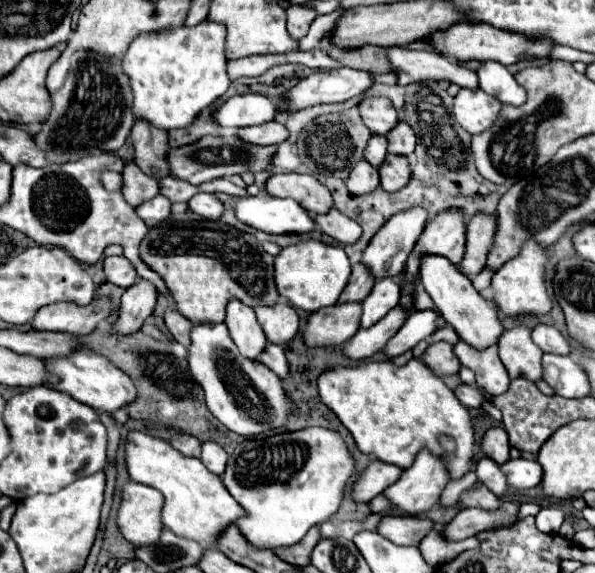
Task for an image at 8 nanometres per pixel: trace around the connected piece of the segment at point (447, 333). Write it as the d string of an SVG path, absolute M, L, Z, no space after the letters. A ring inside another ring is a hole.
M445 324L443 328L439 328L439 330L435 330L433 332L433 336L431 336L431 342L437 342L437 340L447 340L447 342L451 342L451 344L455 344L457 342L457 332L449 326L449 324Z

